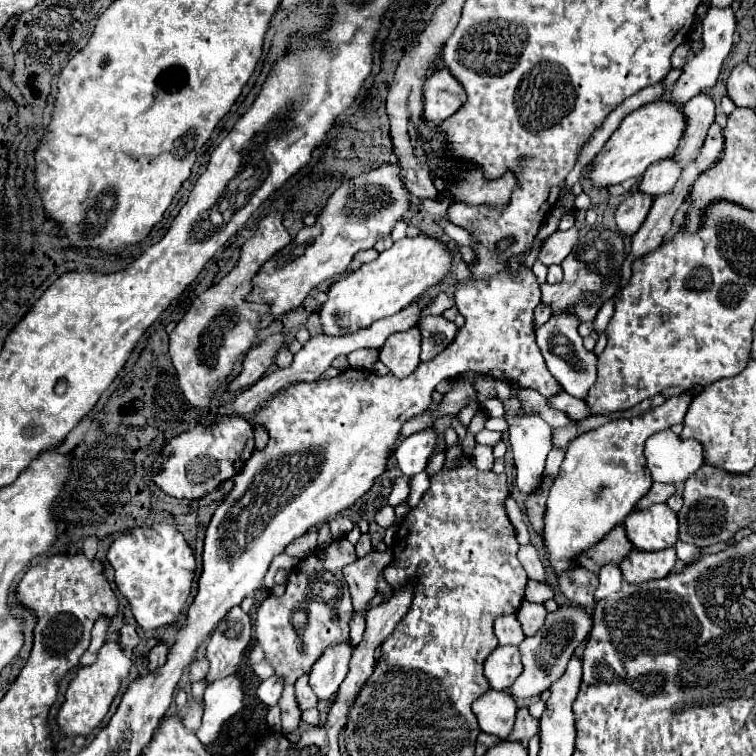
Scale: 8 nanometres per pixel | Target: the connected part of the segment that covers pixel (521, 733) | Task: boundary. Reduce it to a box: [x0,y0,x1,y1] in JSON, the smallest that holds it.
[506,707,538,741]

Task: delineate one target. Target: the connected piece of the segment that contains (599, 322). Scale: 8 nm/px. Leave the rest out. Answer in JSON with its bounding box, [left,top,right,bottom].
[594,297,614,333]

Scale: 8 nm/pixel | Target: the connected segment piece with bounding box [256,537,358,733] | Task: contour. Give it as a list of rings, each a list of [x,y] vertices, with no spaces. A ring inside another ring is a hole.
[[[346,537],[332,541],[328,549],[316,549],[292,569],[286,593],[282,597],[270,595],[256,611],[258,645],[262,647],[266,661],[274,667],[274,673],[284,679],[284,693],[278,701],[284,733],[290,733],[300,725],[300,709],[294,697],[296,679],[310,673],[310,667],[326,649],[346,643],[350,637],[350,619],[354,611],[342,569],[354,563],[354,559],[358,559],[354,545]],[[298,615],[304,615],[304,623]]]

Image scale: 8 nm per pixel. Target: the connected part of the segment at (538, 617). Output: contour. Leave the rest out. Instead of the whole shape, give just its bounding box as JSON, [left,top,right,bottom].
[518,601,546,637]

